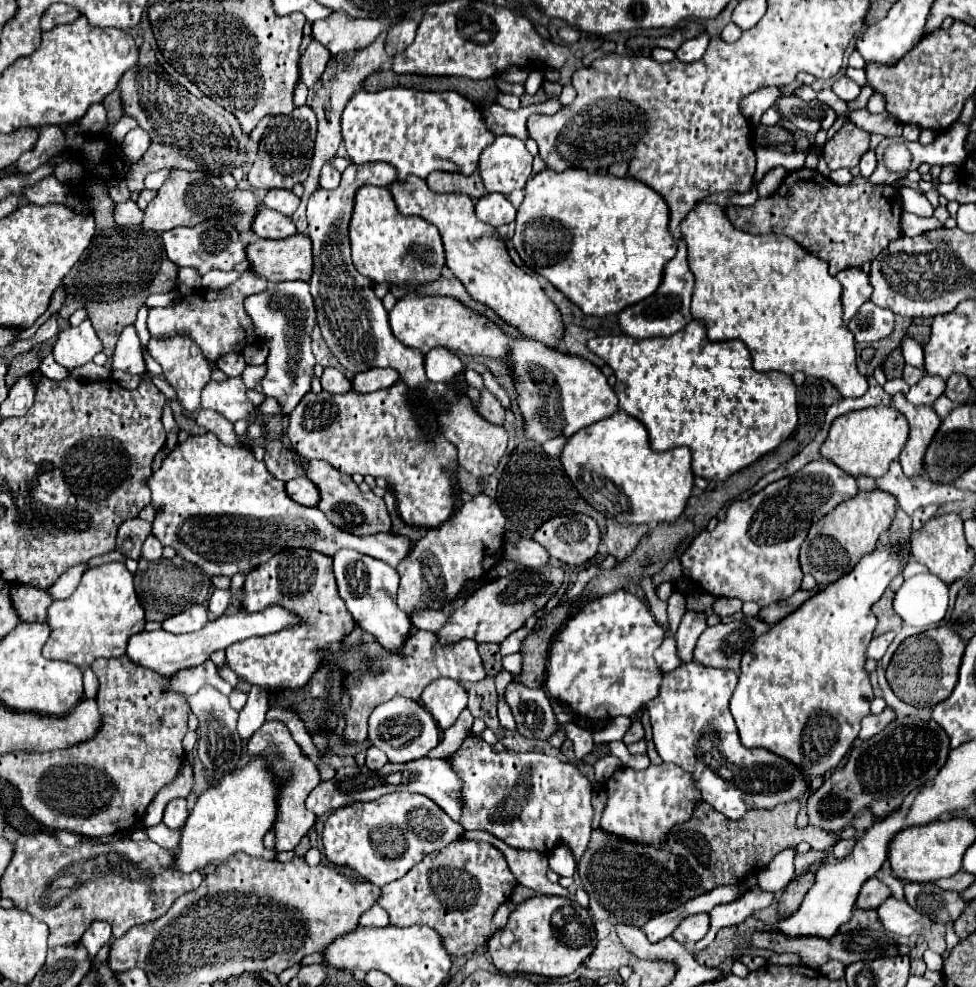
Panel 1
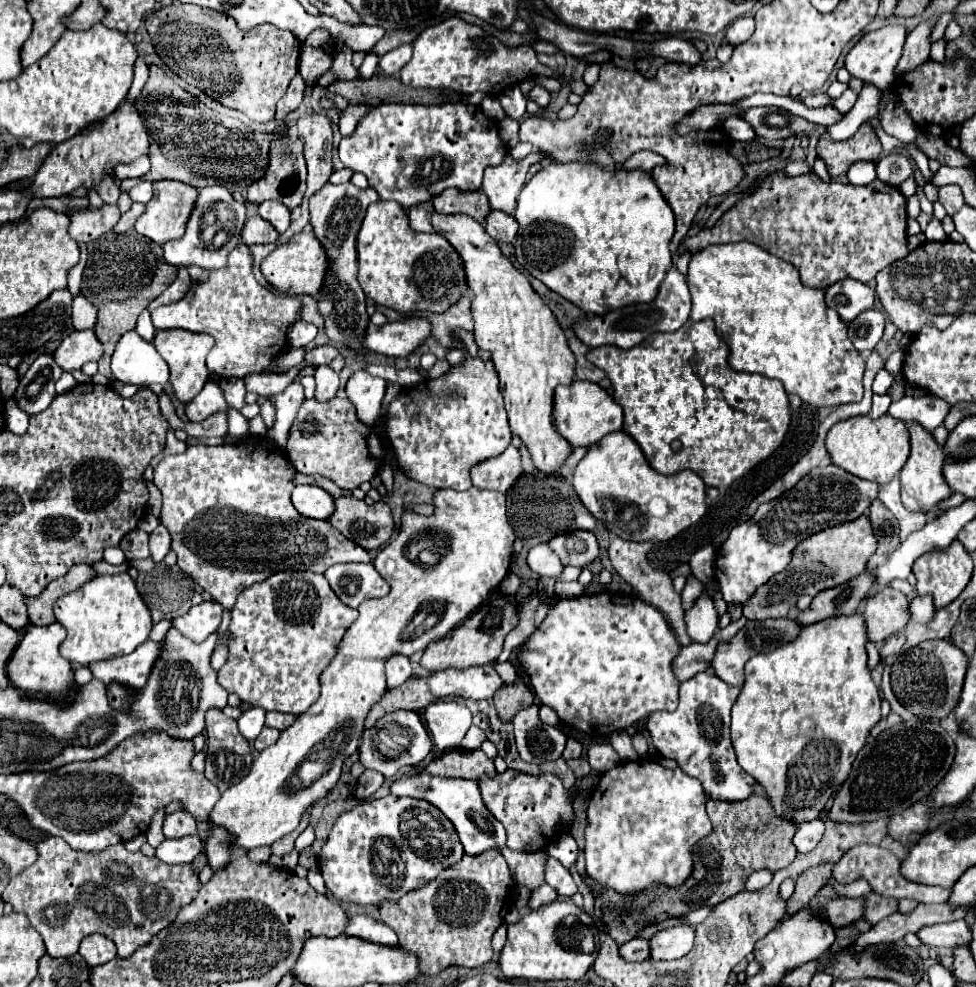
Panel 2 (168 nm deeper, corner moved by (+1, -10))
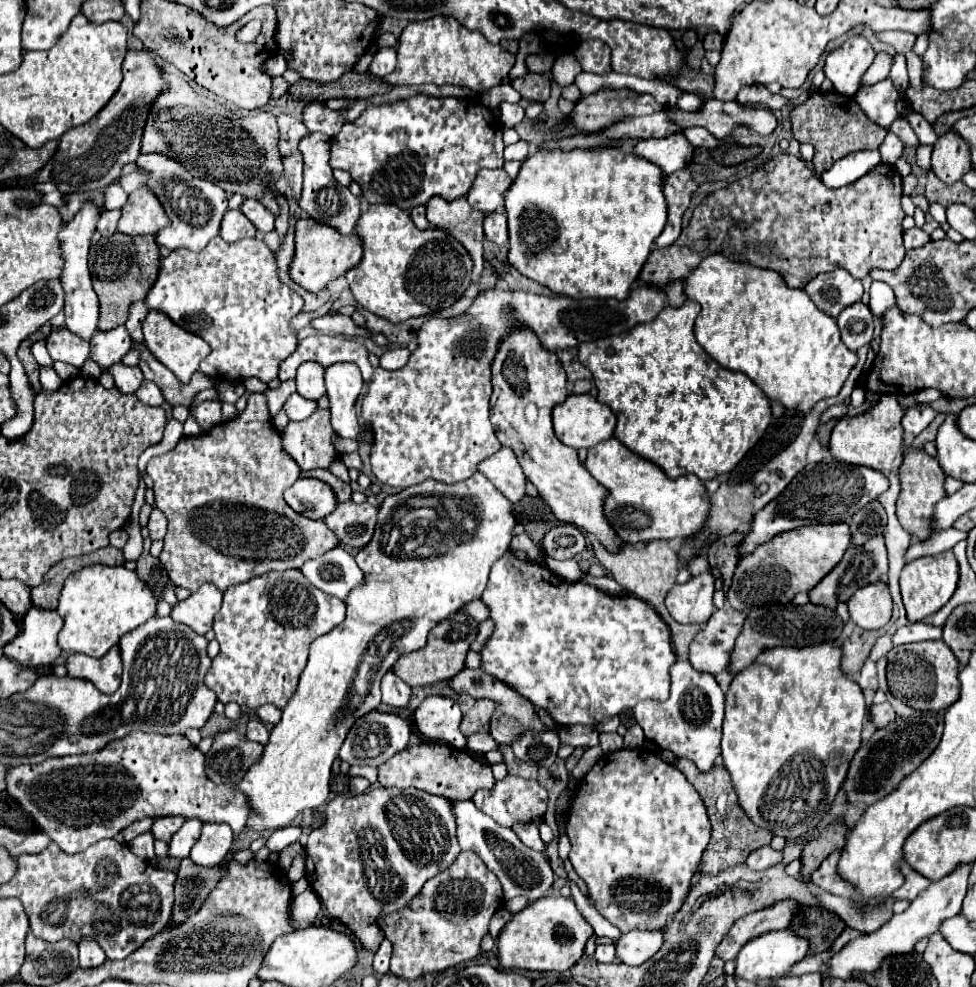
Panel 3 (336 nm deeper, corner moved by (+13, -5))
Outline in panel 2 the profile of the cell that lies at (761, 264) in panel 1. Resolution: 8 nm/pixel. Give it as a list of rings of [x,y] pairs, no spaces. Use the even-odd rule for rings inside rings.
[[[711,244],[695,252],[689,262],[687,282],[693,298],[691,320],[713,318],[717,336],[731,346],[729,366],[747,374],[761,374],[783,382],[787,394],[797,394],[811,406],[841,406],[861,402],[865,360],[847,336],[847,326],[839,314],[825,304],[825,292],[801,286],[799,270],[793,264],[775,258],[757,244],[723,246]]]

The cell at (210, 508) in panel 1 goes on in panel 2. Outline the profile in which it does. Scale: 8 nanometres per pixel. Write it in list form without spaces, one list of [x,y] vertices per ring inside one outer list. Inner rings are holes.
[[[245,438],[237,444],[217,444],[217,446],[207,446],[207,444],[195,444],[195,446],[189,446],[183,454],[173,454],[173,456],[165,456],[157,468],[155,468],[155,478],[153,482],[157,484],[157,488],[161,490],[163,494],[163,508],[161,508],[161,524],[169,530],[171,534],[171,550],[177,554],[177,566],[187,572],[205,592],[209,592],[213,596],[215,602],[223,604],[223,608],[233,608],[235,604],[235,598],[239,596],[241,590],[249,588],[251,584],[255,582],[261,582],[277,572],[283,572],[283,570],[311,570],[311,572],[319,572],[323,574],[329,566],[337,564],[337,562],[373,562],[373,556],[357,546],[355,542],[349,542],[345,536],[337,534],[337,530],[333,530],[333,526],[329,524],[329,520],[311,520],[311,518],[305,518],[301,516],[293,504],[291,504],[291,490],[293,490],[293,484],[289,482],[291,478],[291,468],[289,468],[289,462],[285,458],[285,452],[277,452],[273,450],[271,446],[265,446],[265,440],[263,438]]]

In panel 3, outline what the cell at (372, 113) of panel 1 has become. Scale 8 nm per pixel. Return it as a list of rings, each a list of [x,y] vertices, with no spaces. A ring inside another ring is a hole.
[[[417,95],[411,99],[395,101],[391,105],[369,107],[357,117],[357,121],[345,123],[341,133],[335,135],[335,139],[331,141],[329,165],[333,169],[349,171],[353,181],[359,183],[363,197],[369,203],[393,203],[405,211],[411,211],[417,205],[425,205],[435,195],[447,201],[465,197],[479,169],[503,167],[505,163],[503,147],[505,145],[501,141],[501,127],[499,127],[499,153],[497,153],[497,119],[485,105],[457,97]]]

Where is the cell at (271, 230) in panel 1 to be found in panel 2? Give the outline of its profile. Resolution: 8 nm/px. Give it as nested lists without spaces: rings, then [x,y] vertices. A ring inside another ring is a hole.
[[[251,216],[245,222],[241,238],[245,244],[273,244],[277,242],[279,232],[273,230],[273,226],[269,226],[269,222],[263,220],[261,216]]]

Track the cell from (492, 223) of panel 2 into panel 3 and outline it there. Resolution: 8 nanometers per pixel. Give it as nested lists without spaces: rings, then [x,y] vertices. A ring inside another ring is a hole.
[[[491,213],[485,217],[485,237],[497,245],[505,245],[509,241],[507,233],[507,217],[505,213]]]

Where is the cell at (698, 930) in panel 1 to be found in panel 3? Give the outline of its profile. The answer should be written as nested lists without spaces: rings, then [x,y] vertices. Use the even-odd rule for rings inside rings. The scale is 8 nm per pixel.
[[[633,929],[615,941],[617,959],[625,965],[641,965],[645,959],[653,957],[663,945],[663,931],[639,931]]]

